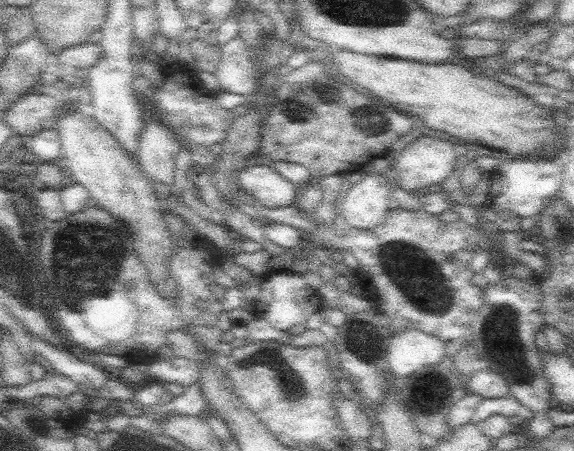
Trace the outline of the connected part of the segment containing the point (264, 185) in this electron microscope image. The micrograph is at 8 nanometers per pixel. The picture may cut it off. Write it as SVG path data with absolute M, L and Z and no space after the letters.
M272 165L245 166L238 174L238 184L249 196L265 208L285 208L296 202L299 185L293 184Z

